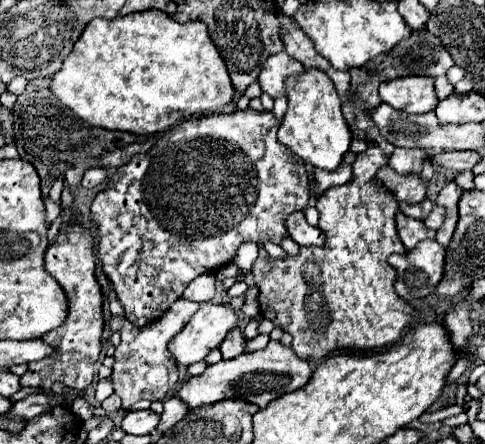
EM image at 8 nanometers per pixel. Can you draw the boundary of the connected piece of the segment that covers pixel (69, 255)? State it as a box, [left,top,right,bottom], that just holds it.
[20,224,102,396]

